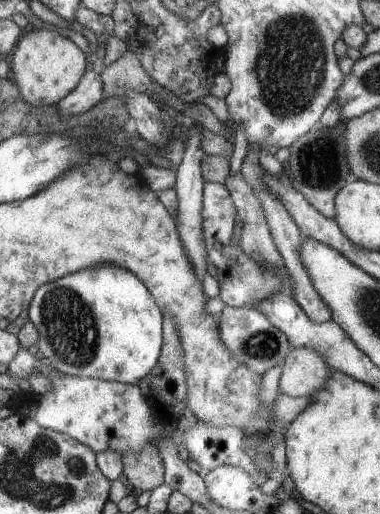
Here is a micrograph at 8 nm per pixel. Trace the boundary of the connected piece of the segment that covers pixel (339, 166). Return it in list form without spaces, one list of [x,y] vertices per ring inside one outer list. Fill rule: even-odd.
[[[342,118],[342,122],[334,129],[316,131],[313,128],[299,137],[289,147],[289,170],[291,170],[293,186],[323,216],[330,219],[333,219],[336,215],[334,203],[336,194],[352,179],[343,138],[343,133],[348,122],[349,120]]]

